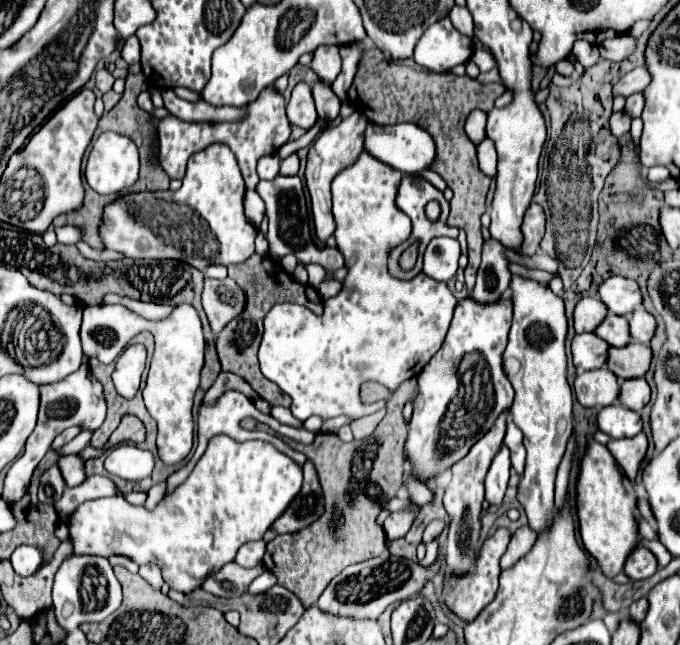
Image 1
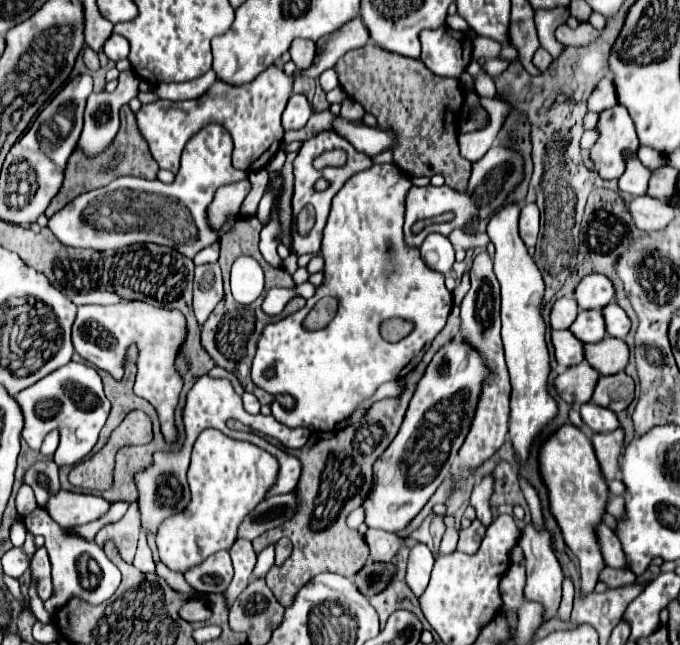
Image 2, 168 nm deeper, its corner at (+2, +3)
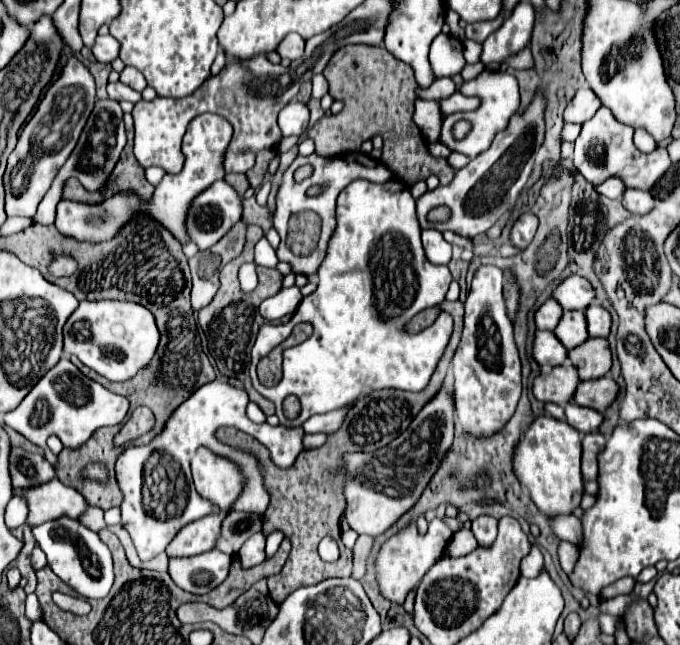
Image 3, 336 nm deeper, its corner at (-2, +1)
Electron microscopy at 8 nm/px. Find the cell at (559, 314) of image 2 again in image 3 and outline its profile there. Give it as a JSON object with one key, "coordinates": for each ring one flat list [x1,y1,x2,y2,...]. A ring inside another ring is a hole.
{"coordinates":[[554,298,546,300,538,312,536,312,536,326,538,330,554,330,554,326,558,326,558,318,562,318,562,306,558,306,558,302,554,302]]}

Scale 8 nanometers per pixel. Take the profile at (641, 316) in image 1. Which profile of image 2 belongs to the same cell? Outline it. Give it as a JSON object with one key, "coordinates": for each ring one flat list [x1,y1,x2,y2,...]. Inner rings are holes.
{"coordinates":[[616,302,606,304,602,308,602,316,604,316,604,324,606,324,606,334,608,336,624,338,630,332,630,320,628,320,626,312]]}

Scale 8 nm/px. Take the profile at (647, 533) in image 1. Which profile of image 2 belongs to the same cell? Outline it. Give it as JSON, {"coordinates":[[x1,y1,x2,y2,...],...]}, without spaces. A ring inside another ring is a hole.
{"coordinates":[[611,496,606,511,616,518,622,518,624,514,624,498,622,496]]}

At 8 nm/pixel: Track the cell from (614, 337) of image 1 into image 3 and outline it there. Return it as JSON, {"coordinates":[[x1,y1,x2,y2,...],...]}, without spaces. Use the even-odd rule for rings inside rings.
{"coordinates":[[564,312,560,324,556,326,554,334,558,336,558,340,572,350,574,346,580,346,582,342,586,342,590,336,586,332,586,318,584,312]]}

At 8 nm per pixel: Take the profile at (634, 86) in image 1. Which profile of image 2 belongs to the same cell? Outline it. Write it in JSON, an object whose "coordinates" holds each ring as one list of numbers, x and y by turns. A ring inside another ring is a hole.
{"coordinates":[[606,76,592,90,592,94,588,98,588,112,602,112,602,110,612,108,612,106,616,106,614,86,610,84,610,76]]}

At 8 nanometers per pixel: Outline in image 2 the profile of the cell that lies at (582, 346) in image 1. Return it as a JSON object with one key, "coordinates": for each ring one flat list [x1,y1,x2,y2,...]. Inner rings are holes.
{"coordinates":[[552,330,552,346,554,346,554,356,558,366,574,366,584,362,584,350,582,342,574,340,568,330]]}

